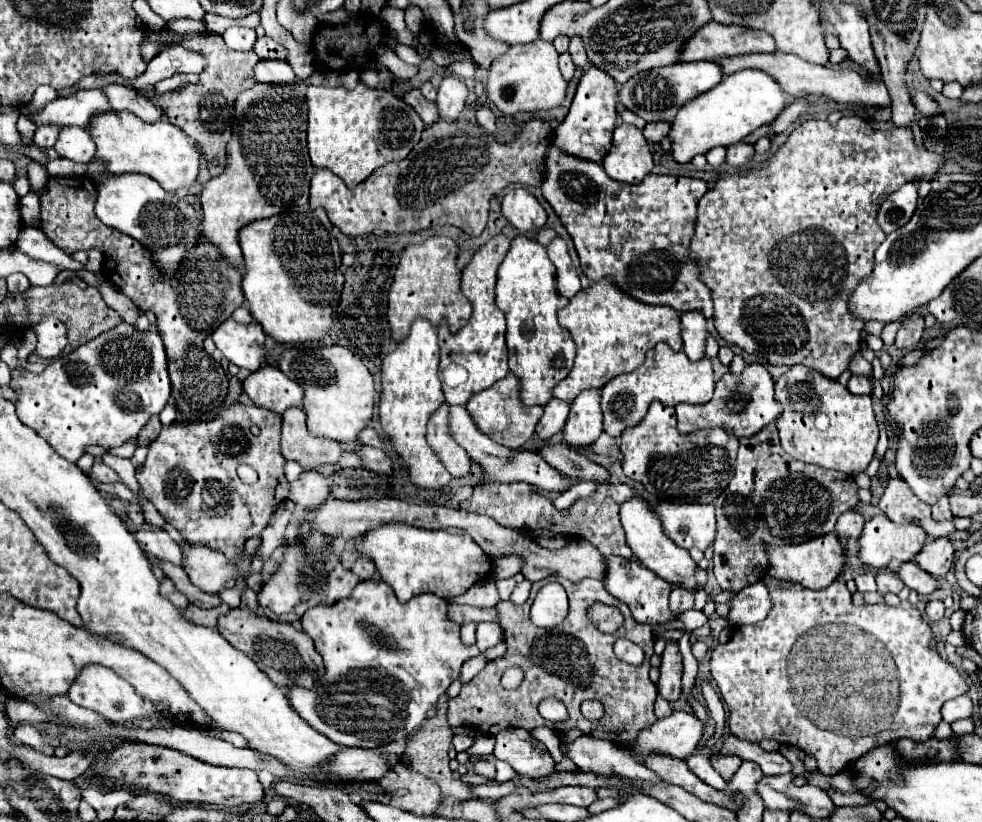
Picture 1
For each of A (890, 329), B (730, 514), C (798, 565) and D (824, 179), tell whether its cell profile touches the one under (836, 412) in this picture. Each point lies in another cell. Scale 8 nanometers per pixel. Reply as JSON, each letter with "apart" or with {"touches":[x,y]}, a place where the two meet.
{"A":"apart","B":{"touches":[806,461]},"C":"apart","D":{"touches":[815,369]}}

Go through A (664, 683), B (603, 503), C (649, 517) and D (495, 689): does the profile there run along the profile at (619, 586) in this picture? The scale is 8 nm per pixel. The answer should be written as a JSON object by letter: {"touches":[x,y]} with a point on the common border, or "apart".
{"A":"apart","B":{"touches":[620,556]},"C":{"touches":[653,571]},"D":{"touches":[625,605]}}

